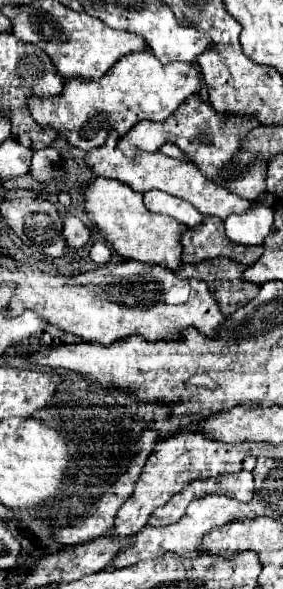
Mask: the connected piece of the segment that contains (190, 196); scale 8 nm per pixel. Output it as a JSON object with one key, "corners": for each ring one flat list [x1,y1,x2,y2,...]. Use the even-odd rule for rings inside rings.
{"corners":[[109,132,107,142,101,148,93,148,85,154,85,164,87,168,95,174,95,176,103,176,103,178,115,178,121,180,123,184,129,184,133,190,137,192,149,192,149,190,163,190,171,196,183,198,189,204,193,204,203,216,219,216,221,220,225,220,229,214,243,214,251,208,251,202,229,192,227,188,215,184,213,180,205,178,201,174,201,170,193,164,193,162,185,162,185,160,177,160,177,158,169,158,161,152,139,152,137,156,129,158,125,156,117,142,119,142,119,134,117,132]]}

